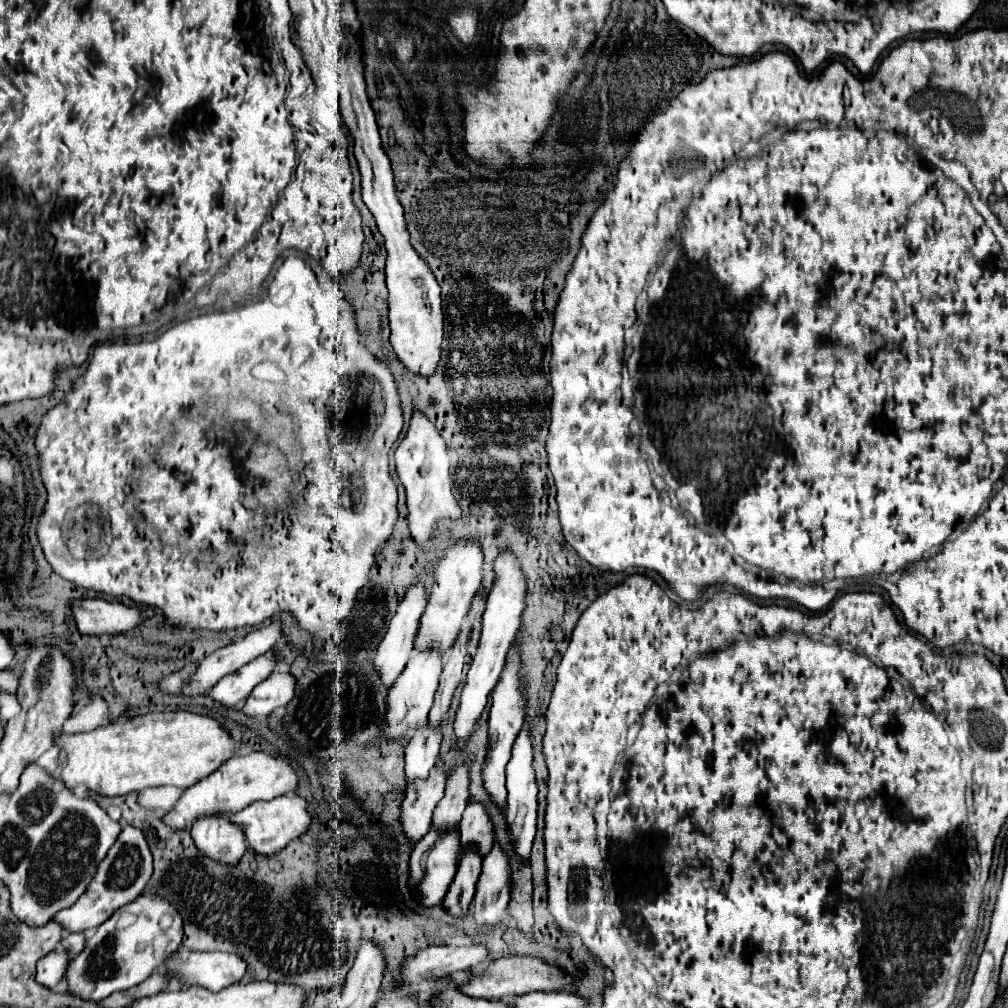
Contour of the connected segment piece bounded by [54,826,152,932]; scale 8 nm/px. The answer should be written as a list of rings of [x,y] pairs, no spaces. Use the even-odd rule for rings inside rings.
[[[126,826],[118,836],[116,844],[112,846],[112,850],[106,854],[104,862],[100,862],[96,878],[92,878],[92,882],[88,884],[86,894],[82,894],[68,910],[60,910],[54,922],[64,926],[66,932],[84,932],[88,928],[98,928],[120,906],[134,902],[142,894],[150,876],[152,876],[152,854],[146,844],[146,838],[138,828]]]

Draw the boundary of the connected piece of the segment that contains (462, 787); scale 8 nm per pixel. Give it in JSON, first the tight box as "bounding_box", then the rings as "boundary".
{"bounding_box":[432,764,468,832],"boundary":[[[460,764],[458,768],[454,768],[446,782],[446,794],[434,810],[432,826],[438,832],[454,830],[460,822],[466,802],[468,802],[468,766]]]}

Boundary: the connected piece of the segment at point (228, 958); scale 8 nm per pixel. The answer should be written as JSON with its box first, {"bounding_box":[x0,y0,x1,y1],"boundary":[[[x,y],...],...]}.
{"bounding_box":[162,952,246,992],"boundary":[[[174,952],[162,966],[162,974],[182,986],[204,986],[212,992],[236,984],[244,976],[246,962],[238,954],[228,952],[190,952],[186,960],[178,960]]]}

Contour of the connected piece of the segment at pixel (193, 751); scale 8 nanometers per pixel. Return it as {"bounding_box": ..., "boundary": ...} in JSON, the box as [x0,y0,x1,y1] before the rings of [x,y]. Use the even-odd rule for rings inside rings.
{"bounding_box":[56,710,238,796],"boundary":[[[174,710],[148,712],[126,722],[110,722],[90,732],[60,732],[56,746],[66,754],[60,778],[68,788],[86,784],[96,794],[122,796],[152,786],[190,788],[212,774],[224,760],[232,758],[238,742],[214,718]]]}

